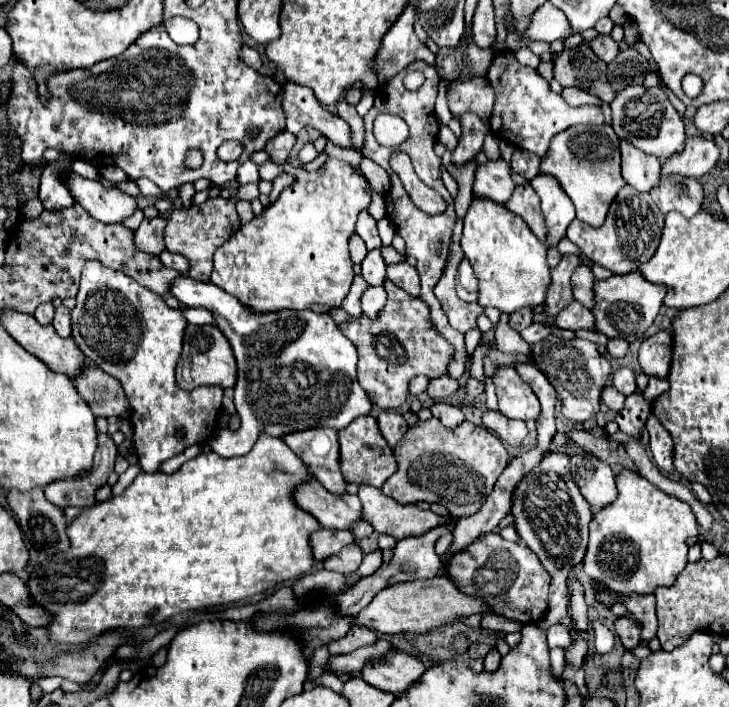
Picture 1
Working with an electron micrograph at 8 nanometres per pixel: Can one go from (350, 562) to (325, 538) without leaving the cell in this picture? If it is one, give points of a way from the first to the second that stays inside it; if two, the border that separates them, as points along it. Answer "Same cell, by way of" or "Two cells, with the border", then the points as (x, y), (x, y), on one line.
Two cells, with the border (321, 564), (323, 560), (335, 555), (340, 549), (356, 541)

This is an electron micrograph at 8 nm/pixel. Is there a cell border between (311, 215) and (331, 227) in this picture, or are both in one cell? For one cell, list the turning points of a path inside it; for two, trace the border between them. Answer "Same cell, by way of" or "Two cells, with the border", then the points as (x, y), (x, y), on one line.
Same cell, by way of (320, 226)

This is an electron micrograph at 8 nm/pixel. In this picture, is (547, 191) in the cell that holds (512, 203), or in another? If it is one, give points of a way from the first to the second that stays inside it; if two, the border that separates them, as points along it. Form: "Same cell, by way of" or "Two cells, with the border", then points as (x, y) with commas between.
Two cells, with the border (530, 182), (530, 185), (540, 198), (542, 213), (548, 228), (548, 236), (545, 241)

